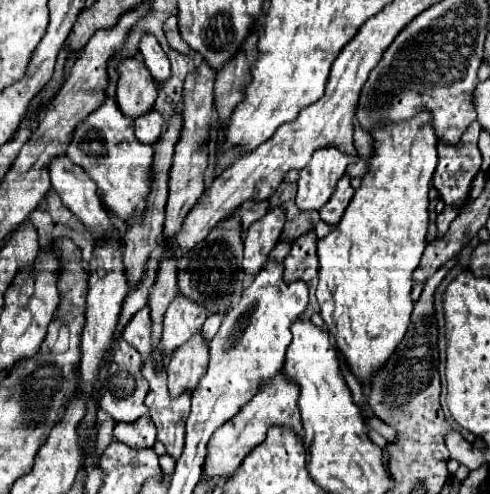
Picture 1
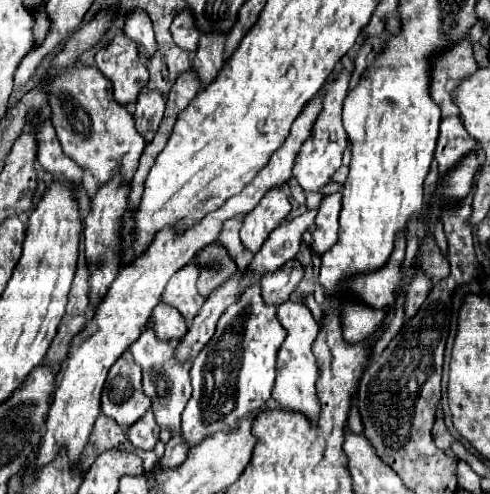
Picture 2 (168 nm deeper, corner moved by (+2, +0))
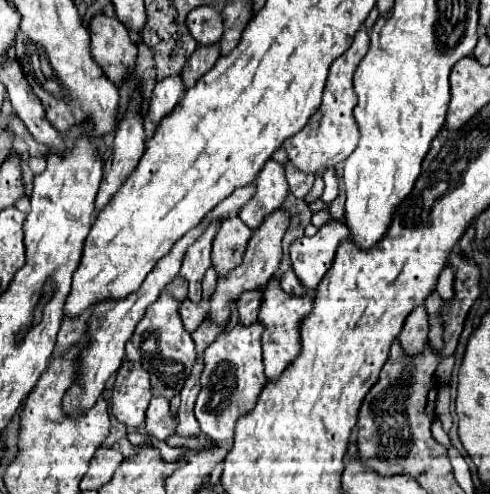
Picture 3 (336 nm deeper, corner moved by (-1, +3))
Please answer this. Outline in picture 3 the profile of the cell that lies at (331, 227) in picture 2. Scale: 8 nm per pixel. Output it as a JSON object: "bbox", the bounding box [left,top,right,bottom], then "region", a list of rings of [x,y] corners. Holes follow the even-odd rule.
{"bbox":[292,219,348,293],"region":[[[332,219],[324,227],[320,227],[314,237],[302,237],[292,243],[292,267],[308,293],[314,293],[314,289],[330,269],[340,239],[344,237],[348,237],[348,227]]]}

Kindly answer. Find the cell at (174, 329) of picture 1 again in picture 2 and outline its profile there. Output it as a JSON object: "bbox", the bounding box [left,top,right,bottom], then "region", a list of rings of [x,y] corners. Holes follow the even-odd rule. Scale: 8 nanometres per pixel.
{"bbox":[161,264,205,322],"region":[[[191,264],[183,266],[177,274],[173,274],[173,278],[167,282],[167,288],[161,296],[161,304],[165,306],[173,306],[175,310],[181,312],[181,316],[185,318],[185,322],[191,322],[197,312],[201,310],[205,298],[199,296],[195,282],[197,282],[197,268]]]}

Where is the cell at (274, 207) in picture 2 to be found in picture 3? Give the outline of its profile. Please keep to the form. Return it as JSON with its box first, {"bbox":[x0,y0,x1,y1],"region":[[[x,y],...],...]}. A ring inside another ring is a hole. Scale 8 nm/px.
{"bbox":[238,159,288,231],"region":[[[270,159],[264,165],[264,169],[260,171],[254,187],[256,187],[256,193],[240,209],[240,215],[238,215],[252,231],[256,231],[260,227],[260,223],[264,221],[266,215],[280,209],[286,195],[288,195],[288,183],[286,183],[286,177],[284,177],[284,165]]]}

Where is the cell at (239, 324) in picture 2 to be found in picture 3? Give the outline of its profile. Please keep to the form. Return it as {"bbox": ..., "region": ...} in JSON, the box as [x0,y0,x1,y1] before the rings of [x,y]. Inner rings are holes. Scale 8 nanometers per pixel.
{"bbox":[194,323,268,451],"region":[[[238,323],[228,333],[222,331],[204,353],[206,367],[202,371],[202,391],[198,395],[194,415],[200,423],[200,431],[212,437],[226,451],[232,449],[234,425],[238,417],[252,411],[252,407],[256,405],[256,395],[260,395],[264,383],[268,381],[262,365],[262,331],[264,327],[260,323]]]}

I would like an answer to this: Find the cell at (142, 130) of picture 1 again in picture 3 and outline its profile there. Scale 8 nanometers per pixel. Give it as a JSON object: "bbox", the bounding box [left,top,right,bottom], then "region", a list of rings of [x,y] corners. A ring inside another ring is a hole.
{"bbox":[146,75,184,139],"region":[[[172,75],[156,83],[152,91],[150,109],[146,115],[146,139],[154,135],[160,119],[174,109],[174,105],[182,99],[182,95],[184,95],[184,83],[180,83],[180,75]]]}

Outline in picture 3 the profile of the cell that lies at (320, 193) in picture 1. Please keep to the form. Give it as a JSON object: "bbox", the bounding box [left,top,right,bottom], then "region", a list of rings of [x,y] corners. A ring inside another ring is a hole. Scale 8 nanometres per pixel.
{"bbox":[284,25,370,173],"region":[[[362,25],[360,31],[354,35],[354,41],[352,41],[350,49],[346,53],[342,53],[330,65],[330,75],[328,75],[328,81],[326,81],[324,101],[322,101],[320,109],[316,111],[316,115],[312,115],[312,119],[308,121],[308,125],[300,133],[296,133],[292,139],[288,139],[284,143],[288,159],[300,171],[320,173],[328,167],[336,167],[338,163],[342,163],[354,151],[354,147],[358,143],[358,127],[356,127],[356,119],[352,115],[352,111],[356,107],[356,93],[354,93],[352,77],[354,77],[354,71],[356,71],[358,63],[366,55],[368,45],[370,45],[368,29]]]}

